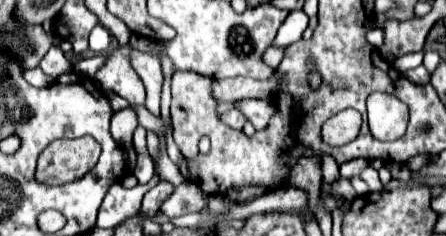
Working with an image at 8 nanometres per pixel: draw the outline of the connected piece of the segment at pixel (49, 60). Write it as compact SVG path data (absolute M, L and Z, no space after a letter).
M52 47L52 49L46 53L46 57L40 61L40 67L42 67L42 71L44 71L46 75L50 75L52 79L56 79L56 77L62 75L62 73L72 71L70 61L64 57L64 53L62 53L60 47Z

